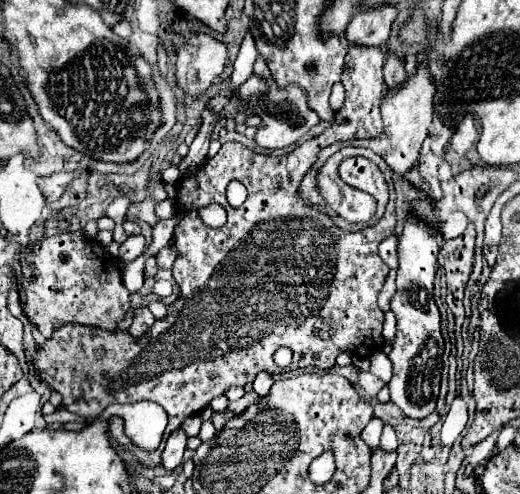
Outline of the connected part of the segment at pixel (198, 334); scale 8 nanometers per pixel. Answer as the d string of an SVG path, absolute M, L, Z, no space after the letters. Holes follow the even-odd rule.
M349 46L345 70L341 76L345 102L335 114L335 122L323 134L307 140L287 156L267 156L253 152L239 142L227 142L221 146L215 158L207 158L197 170L185 174L185 178L177 182L179 210L183 210L187 204L193 204L195 208L219 204L227 210L227 222L221 228L209 228L197 216L197 210L193 210L191 214L185 214L185 218L175 226L173 242L181 250L181 258L175 260L171 272L179 284L181 294L167 308L167 318L155 320L149 332L139 340L131 338L123 330L111 334L101 328L65 324L55 330L49 340L37 346L33 356L35 374L51 390L57 390L63 396L63 406L69 412L91 420L101 416L109 404L129 404L139 400L157 402L167 412L169 424L159 448L154 452L135 447L123 432L123 420L115 416L109 418L113 438L143 466L154 467L161 464L161 454L169 434L177 430L185 418L197 414L229 386L251 384L263 370L269 374L283 372L273 360L273 354L281 346L287 346L293 352L293 360L287 370L311 366L325 370L335 366L335 358L345 350L353 356L365 358L383 348L383 312L377 306L377 294L387 278L389 266L379 258L377 248L395 232L395 194L391 194L389 200L389 220L379 220L377 224L359 232L345 232L341 228L335 232L335 224L329 214L309 210L309 202L301 202L299 198L299 184L323 148L337 140L373 138L383 132L383 120L379 114L379 104L387 94L381 72L383 62L385 56L381 48ZM231 180L241 180L245 186L249 186L249 196L241 208L231 208L225 198L225 190Z

